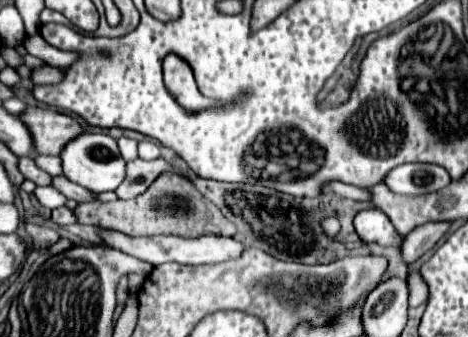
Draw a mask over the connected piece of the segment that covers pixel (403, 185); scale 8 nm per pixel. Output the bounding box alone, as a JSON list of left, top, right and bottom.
[385,163,451,197]

